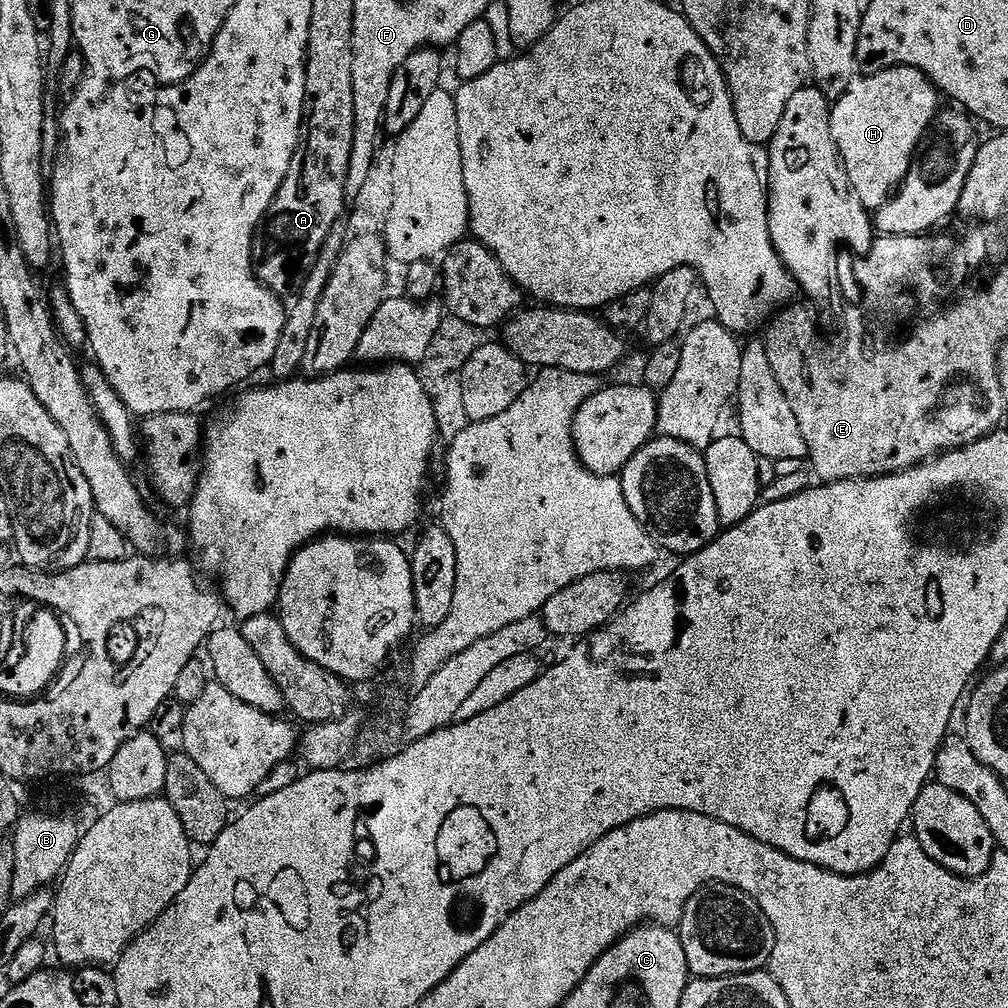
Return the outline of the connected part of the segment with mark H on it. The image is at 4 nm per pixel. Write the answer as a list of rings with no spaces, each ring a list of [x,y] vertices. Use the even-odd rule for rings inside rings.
[[[891,68],[852,81],[840,100],[832,104],[830,126],[844,162],[848,184],[864,207],[882,207],[910,170],[916,146],[941,111],[941,93],[917,68]]]

